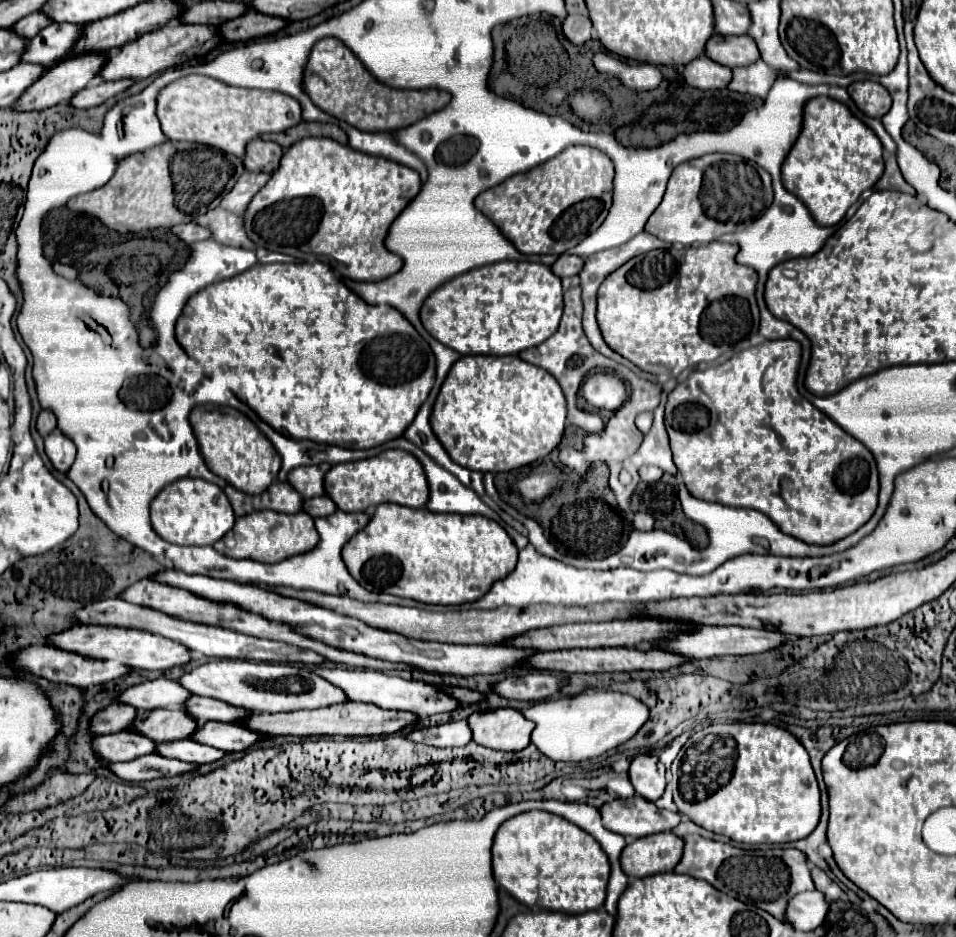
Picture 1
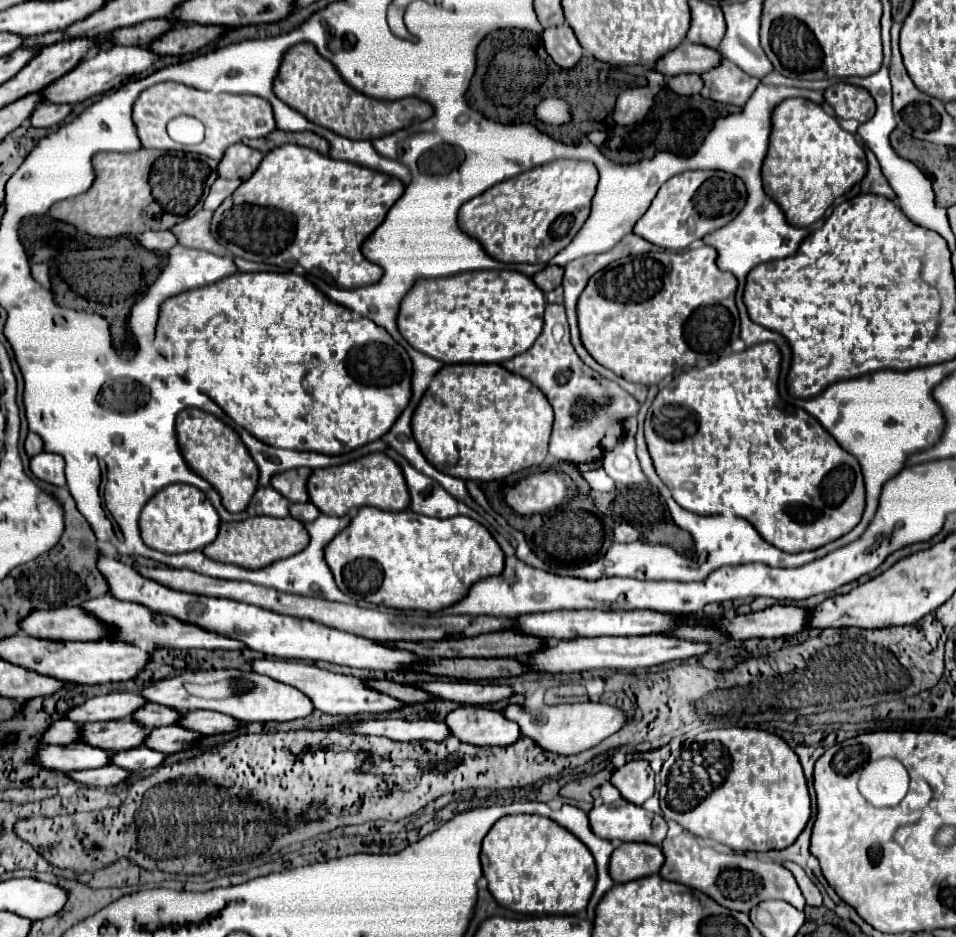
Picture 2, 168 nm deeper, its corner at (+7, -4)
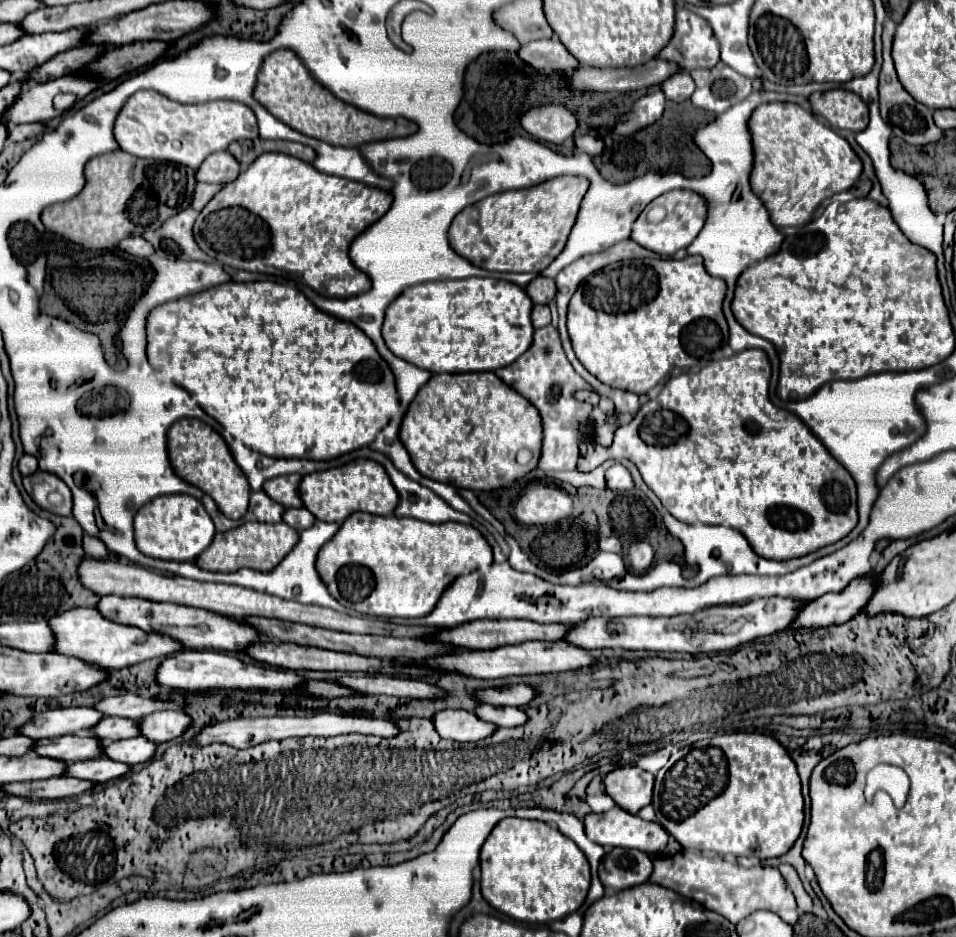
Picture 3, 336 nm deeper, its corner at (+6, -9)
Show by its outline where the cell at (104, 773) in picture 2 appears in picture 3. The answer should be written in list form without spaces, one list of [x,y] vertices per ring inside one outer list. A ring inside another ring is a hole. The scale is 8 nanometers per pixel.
[[[47,778],[47,780],[37,780],[37,782],[19,782],[19,784],[5,784],[1,786],[7,794],[13,796],[23,796],[23,798],[41,798],[41,800],[55,800],[55,798],[67,798],[67,796],[77,796],[87,790],[93,790],[97,782],[87,782],[81,778]]]

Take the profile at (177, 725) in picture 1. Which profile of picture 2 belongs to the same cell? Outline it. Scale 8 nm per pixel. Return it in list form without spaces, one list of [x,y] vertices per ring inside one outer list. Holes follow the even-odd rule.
[[[128,719],[84,723],[80,727],[82,743],[104,751],[120,751],[140,747],[144,741],[144,729]]]

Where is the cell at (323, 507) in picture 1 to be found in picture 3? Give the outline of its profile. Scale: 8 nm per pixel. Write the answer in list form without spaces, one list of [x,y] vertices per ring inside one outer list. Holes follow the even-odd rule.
[[[287,508],[283,512],[283,522],[287,522],[295,530],[305,530],[305,528],[313,526],[315,516],[305,508]]]

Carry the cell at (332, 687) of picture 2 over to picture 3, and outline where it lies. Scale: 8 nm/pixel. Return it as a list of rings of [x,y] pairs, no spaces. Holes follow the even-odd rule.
[[[183,650],[175,656],[169,656],[157,670],[157,682],[163,688],[185,688],[185,690],[207,690],[207,688],[241,688],[241,690],[267,690],[293,698],[307,698],[303,690],[305,676],[295,674],[293,670],[273,668],[265,664],[247,664],[237,656],[229,656],[215,650]]]

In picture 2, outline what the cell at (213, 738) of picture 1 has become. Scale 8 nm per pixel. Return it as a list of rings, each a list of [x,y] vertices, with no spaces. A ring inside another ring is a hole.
[[[168,725],[168,727],[152,729],[146,735],[146,741],[142,745],[148,749],[154,749],[154,751],[160,751],[160,753],[176,753],[176,751],[186,749],[198,737],[202,737],[202,735],[188,731],[188,729],[182,729],[178,725]]]

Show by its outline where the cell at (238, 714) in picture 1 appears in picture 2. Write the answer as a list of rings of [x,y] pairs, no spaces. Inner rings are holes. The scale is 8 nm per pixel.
[[[146,703],[144,707],[136,709],[136,713],[132,713],[132,721],[138,721],[138,725],[142,725],[144,729],[176,725],[178,717],[180,717],[180,711],[164,705],[154,705],[154,703]]]

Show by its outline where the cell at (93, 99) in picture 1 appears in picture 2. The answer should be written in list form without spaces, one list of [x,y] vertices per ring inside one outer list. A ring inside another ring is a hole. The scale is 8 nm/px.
[[[48,103],[48,105],[38,105],[34,109],[34,113],[30,115],[30,125],[32,127],[52,127],[52,125],[58,125],[60,121],[64,121],[64,117],[70,113],[72,105],[54,105],[54,103]]]

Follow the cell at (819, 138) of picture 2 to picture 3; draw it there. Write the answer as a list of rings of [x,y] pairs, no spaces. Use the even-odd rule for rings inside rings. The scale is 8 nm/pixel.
[[[763,104],[751,116],[749,126],[755,142],[751,188],[767,206],[771,222],[777,228],[803,226],[811,222],[823,200],[837,192],[849,190],[863,172],[863,162],[849,142],[829,126],[823,126],[799,104]]]

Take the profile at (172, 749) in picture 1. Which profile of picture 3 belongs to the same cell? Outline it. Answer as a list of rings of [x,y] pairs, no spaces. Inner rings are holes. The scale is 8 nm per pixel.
[[[107,756],[103,758],[93,758],[87,762],[75,762],[67,766],[67,774],[65,776],[75,776],[75,778],[83,778],[83,780],[95,780],[95,782],[107,782],[113,778],[121,778],[127,772],[131,772],[129,764],[123,762],[115,762]]]

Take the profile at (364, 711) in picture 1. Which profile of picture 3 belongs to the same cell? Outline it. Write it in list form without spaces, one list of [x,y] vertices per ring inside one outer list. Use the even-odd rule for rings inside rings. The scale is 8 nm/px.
[[[157,712],[149,714],[141,720],[141,734],[153,742],[169,742],[179,738],[189,726],[193,718],[185,712]]]

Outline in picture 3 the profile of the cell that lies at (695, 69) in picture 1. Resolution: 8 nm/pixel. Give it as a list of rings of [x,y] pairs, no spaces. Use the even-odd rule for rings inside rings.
[[[679,72],[679,74],[671,76],[671,78],[667,78],[661,88],[663,88],[667,100],[683,102],[683,100],[689,100],[691,94],[695,92],[695,82],[689,76],[689,72]]]

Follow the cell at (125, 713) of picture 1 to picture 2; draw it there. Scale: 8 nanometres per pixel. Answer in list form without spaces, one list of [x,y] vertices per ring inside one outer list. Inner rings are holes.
[[[56,721],[40,737],[42,745],[68,745],[72,741],[78,741],[78,725],[72,721]]]

